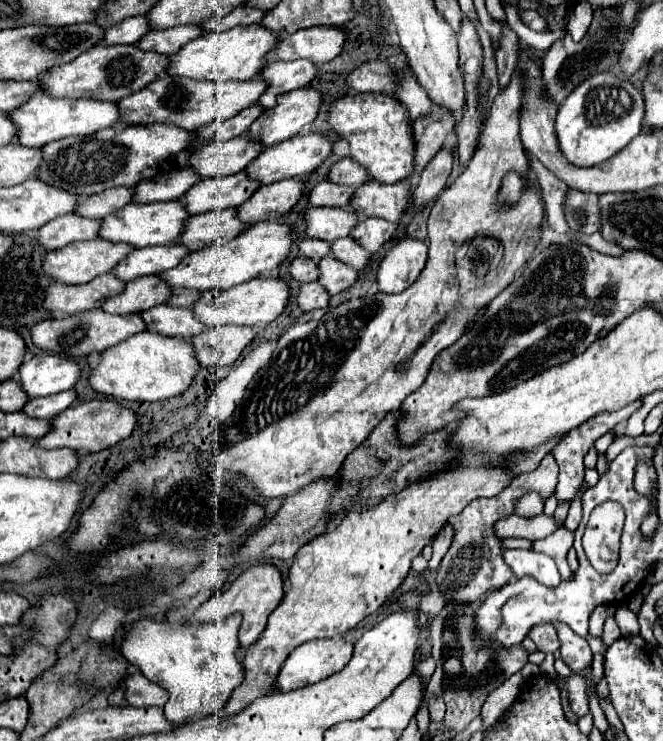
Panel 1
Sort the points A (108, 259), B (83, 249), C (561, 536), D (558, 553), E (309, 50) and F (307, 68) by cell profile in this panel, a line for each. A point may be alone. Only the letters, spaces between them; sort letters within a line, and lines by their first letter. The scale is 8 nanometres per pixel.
A B
C D
E
F

